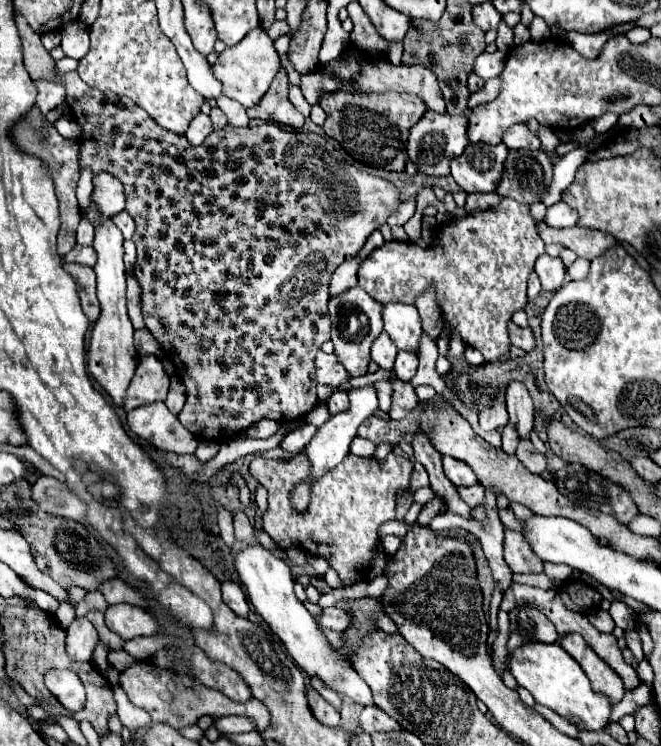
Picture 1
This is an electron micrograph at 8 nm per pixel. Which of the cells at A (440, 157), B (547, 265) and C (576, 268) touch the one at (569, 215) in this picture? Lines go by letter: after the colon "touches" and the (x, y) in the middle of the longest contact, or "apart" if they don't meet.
A: apart
B: apart
C: apart

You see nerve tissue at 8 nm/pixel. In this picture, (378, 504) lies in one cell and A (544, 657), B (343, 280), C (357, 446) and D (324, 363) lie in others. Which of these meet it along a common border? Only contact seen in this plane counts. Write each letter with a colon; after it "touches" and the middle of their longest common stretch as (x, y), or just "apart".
A: apart
B: apart
C: touches (361, 456)
D: apart

